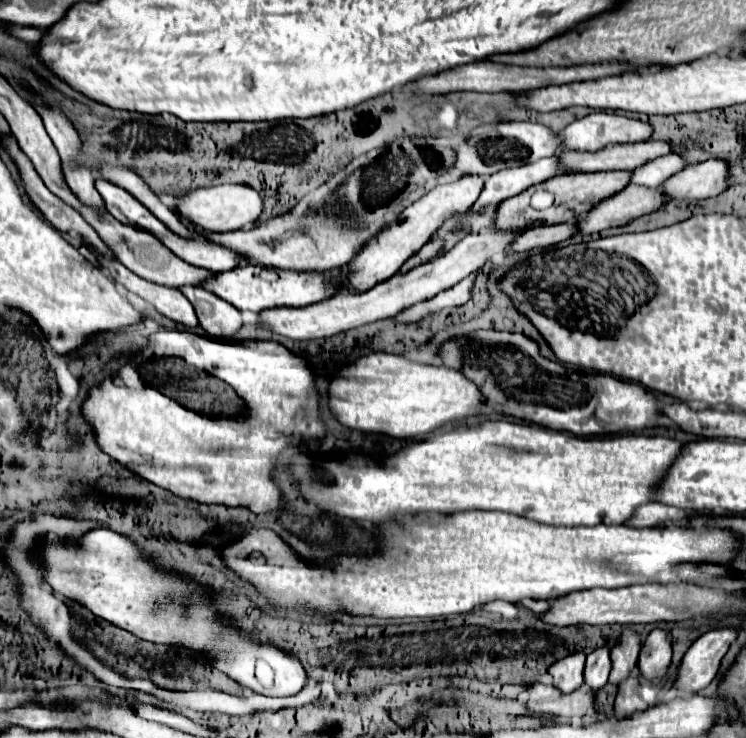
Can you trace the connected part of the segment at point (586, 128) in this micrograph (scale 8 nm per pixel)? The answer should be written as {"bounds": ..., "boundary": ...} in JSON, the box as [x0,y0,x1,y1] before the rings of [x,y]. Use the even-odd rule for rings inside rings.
{"bounds":[562,112,652,152],"boundary":[[[606,112],[588,114],[566,126],[562,132],[564,148],[586,152],[596,152],[598,148],[604,148],[604,144],[638,142],[648,140],[650,136],[652,124]]]}

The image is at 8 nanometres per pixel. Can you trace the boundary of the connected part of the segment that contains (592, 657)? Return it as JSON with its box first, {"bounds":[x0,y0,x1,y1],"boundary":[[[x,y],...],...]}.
{"bounds":[584,648,610,690],"boundary":[[[596,648],[586,658],[586,670],[584,670],[584,682],[586,686],[600,690],[608,682],[610,674],[610,648]]]}

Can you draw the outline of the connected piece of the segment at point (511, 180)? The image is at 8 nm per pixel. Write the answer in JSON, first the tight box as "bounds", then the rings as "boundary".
{"bounds":[466,156,568,214],"boundary":[[[556,156],[542,158],[534,164],[524,164],[524,166],[518,166],[518,168],[496,172],[496,174],[486,178],[486,184],[484,184],[484,190],[482,190],[478,202],[466,214],[480,212],[482,208],[486,208],[494,202],[502,202],[502,200],[506,200],[510,196],[516,196],[522,190],[538,184],[538,182],[550,180],[550,178],[560,176],[560,174],[568,174],[568,172],[558,166]]]}

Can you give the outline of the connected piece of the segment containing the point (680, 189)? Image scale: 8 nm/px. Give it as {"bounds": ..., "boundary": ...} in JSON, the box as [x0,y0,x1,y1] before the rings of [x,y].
{"bounds":[662,158,730,200],"boundary":[[[718,158],[684,168],[682,172],[678,172],[678,176],[666,180],[662,188],[670,192],[670,200],[682,200],[682,198],[700,200],[722,194],[728,188],[728,178],[730,178],[730,164]]]}

